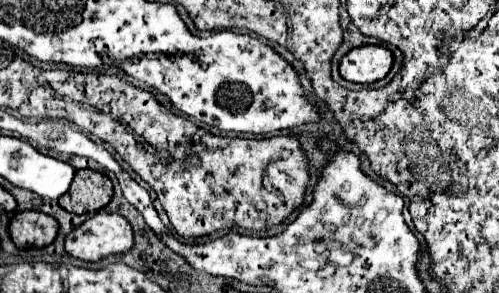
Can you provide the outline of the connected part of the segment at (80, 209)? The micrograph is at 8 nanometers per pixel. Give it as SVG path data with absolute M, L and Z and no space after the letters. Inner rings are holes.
M78 170L68 194L58 198L58 204L72 214L94 214L112 198L112 182L96 170Z

